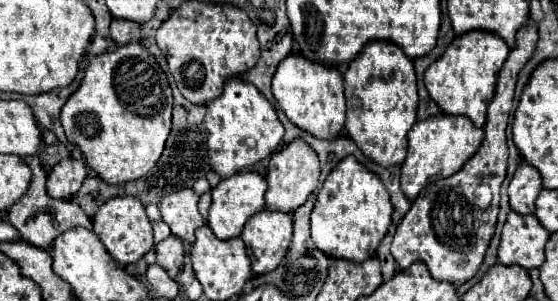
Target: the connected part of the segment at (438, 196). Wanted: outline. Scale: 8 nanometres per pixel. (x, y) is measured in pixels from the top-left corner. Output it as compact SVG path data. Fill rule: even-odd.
M532 21L524 25L516 35L516 47L510 51L508 61L504 63L496 93L492 103L488 105L488 119L484 125L484 141L476 155L452 177L440 179L432 185L428 185L412 203L412 209L404 215L400 221L394 241L392 241L392 255L396 263L402 269L408 269L414 261L422 261L428 265L430 275L436 281L448 281L454 285L470 281L478 267L484 261L486 249L490 245L490 239L496 229L498 211L500 211L500 187L506 177L506 161L508 161L508 145L506 145L506 125L512 109L514 99L514 85L520 69L526 65L526 61L532 57L532 51L536 49L538 41L538 29ZM478 185L490 185L492 189L492 203L486 209L480 209L474 205L474 189Z

